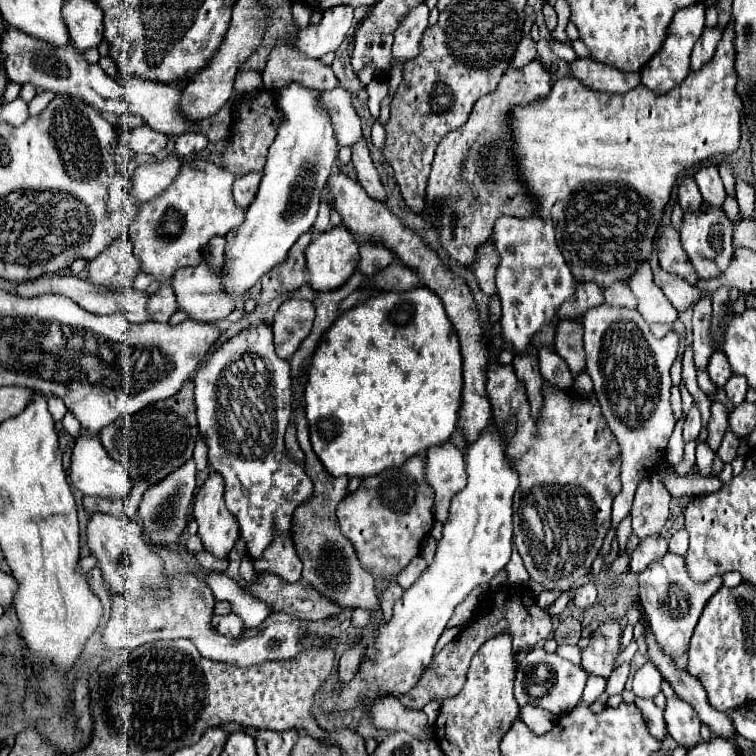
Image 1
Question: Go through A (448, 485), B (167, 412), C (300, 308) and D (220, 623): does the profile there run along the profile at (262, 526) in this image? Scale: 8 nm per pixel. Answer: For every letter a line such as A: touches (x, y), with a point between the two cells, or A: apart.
A: apart
B: touches (195, 407)
C: touches (274, 345)
D: apart

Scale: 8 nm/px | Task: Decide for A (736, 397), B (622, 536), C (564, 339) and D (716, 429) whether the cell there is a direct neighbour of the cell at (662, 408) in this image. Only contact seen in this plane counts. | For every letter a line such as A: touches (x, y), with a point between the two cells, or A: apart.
A: apart
B: touches (623, 521)
C: touches (583, 345)
D: apart

